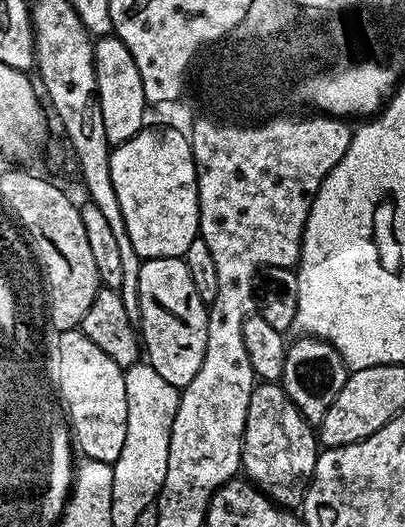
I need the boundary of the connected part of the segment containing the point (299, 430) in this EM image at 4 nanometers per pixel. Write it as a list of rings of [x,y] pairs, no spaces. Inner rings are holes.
[[[260,381],[249,396],[249,412],[243,433],[242,473],[277,505],[284,508],[299,508],[302,507],[303,499],[307,496],[307,486],[311,482],[320,449],[312,423],[307,422],[305,416],[301,416],[297,404],[289,400],[282,385],[279,382]]]

